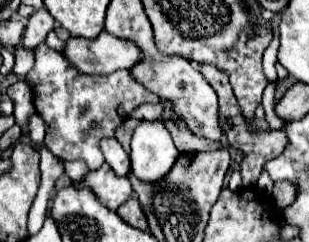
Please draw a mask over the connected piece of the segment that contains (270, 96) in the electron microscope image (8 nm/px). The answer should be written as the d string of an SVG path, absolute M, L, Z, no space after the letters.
M269 82L263 92L262 105L265 111L265 119L268 120L270 128L278 130L278 128L282 128L282 122L280 122L280 118L276 118L276 114L274 114L275 103L275 86Z

